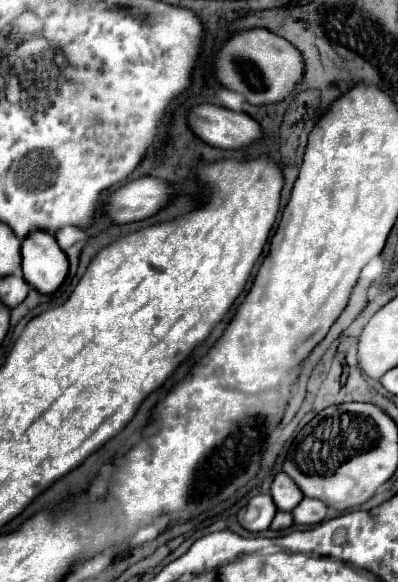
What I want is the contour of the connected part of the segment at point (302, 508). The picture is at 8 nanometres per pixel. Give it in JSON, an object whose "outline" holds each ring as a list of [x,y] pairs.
{"outline":[[[304,498],[294,510],[294,524],[318,524],[326,518],[328,506],[316,498]]]}

